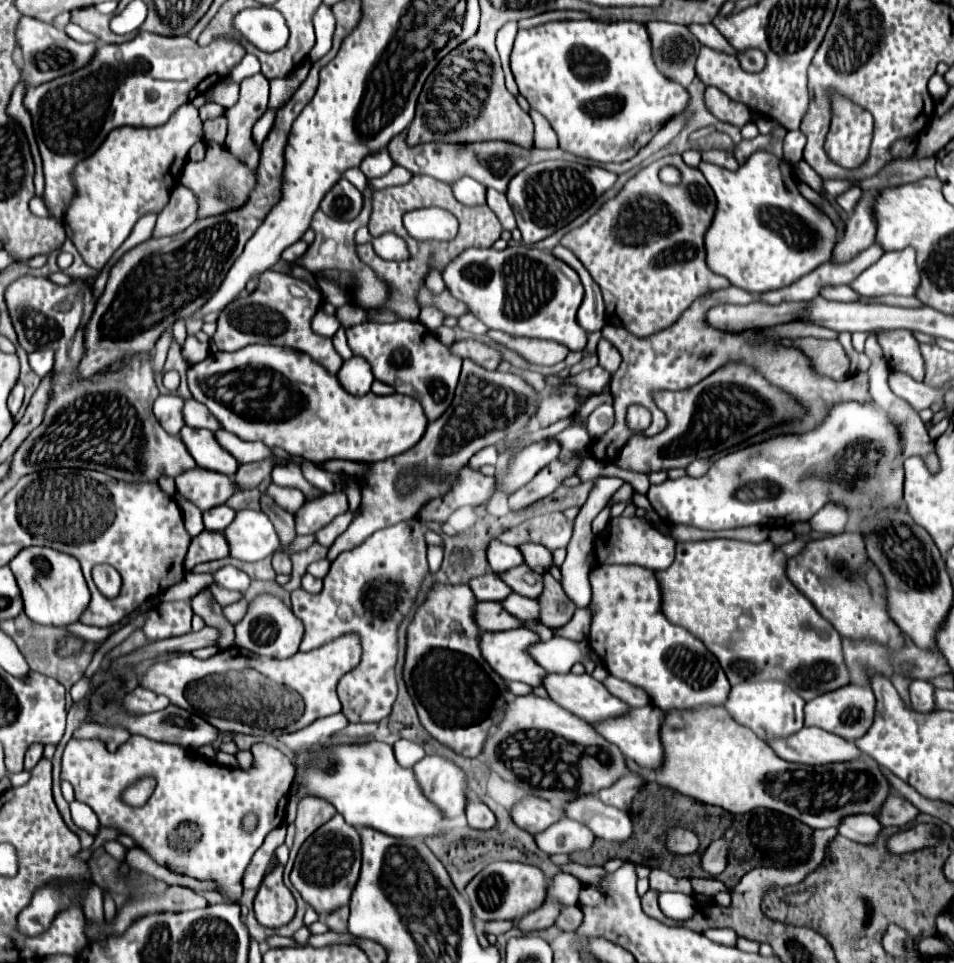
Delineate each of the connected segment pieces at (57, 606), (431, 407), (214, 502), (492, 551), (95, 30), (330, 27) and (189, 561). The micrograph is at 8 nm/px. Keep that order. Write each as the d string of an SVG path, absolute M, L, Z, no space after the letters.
M30 546L30 548L20 550L10 560L8 566L12 574L16 576L16 582L24 600L24 612L32 622L42 624L42 626L64 628L78 622L82 612L88 608L90 592L82 576L80 564L74 556L68 556L52 548Z
M366 322L366 324L358 324L354 328L348 328L346 336L348 336L348 344L350 344L352 352L356 356L362 356L368 360L368 364L372 366L374 378L382 380L384 384L390 384L390 386L394 386L398 382L398 392L416 398L422 404L424 414L430 422L438 420L446 412L446 408L450 406L450 402L454 398L454 390L456 390L458 378L460 378L462 358L456 356L448 346L444 346L424 324L420 324L420 322L392 322L392 324Z
M194 468L176 478L178 494L198 506L202 512L226 504L226 500L234 494L236 484L232 484L230 476L222 476L218 472L210 472L204 468Z
M494 540L494 544L490 544L490 548L488 548L488 564L496 574L504 574L510 568L524 564L524 556L518 548L506 546L506 544Z
M74 10L72 12L72 22L82 26L86 32L98 36L98 40L102 40L104 44L120 44L120 42L124 42L124 40L120 40L120 36L114 36L114 32L108 26L108 20L80 20L80 10Z
M320 4L314 14L314 30L316 30L316 44L309 54L311 62L318 61L332 48L336 20L334 20L332 8L326 8L326 4Z
M204 530L190 542L188 554L184 558L184 568L186 572L190 572L200 562L210 562L210 560L226 558L226 556L230 556L230 548L224 534Z

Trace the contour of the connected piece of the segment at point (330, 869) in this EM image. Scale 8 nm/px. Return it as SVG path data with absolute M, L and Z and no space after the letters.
M340 814L320 826L300 848L290 882L300 896L320 914L328 914L350 902L352 890L360 876L360 836Z

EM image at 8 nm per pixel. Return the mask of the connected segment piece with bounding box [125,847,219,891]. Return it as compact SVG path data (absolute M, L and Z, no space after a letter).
M140 847L128 849L125 860L126 863L127 860L131 868L136 868L141 872L146 872L155 878L164 880L164 882L170 885L179 885L202 891L218 891L219 889L217 883L214 881L199 881L170 871L166 867L157 864Z

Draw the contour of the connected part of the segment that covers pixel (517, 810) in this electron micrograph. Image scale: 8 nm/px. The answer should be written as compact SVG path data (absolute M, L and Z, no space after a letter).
M528 796L524 800L520 800L514 808L512 808L512 820L526 832L530 832L532 836L544 832L546 828L550 828L552 824L556 824L560 818L564 818L564 808L560 806L552 806L550 802L542 800L542 798L534 798Z

